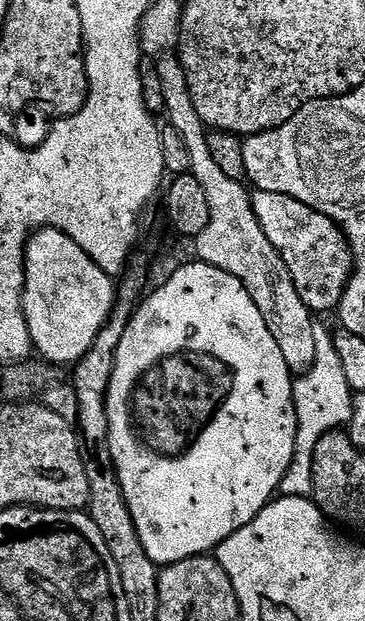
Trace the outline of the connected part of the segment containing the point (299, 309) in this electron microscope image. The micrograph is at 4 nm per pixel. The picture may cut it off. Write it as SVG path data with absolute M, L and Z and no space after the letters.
M164 54L154 61L157 70L157 78L161 78L161 90L165 94L165 116L168 116L169 127L177 130L181 138L185 138L185 146L189 150L189 162L191 163L190 175L201 182L205 195L209 197L209 226L200 236L194 237L193 244L199 251L198 259L209 266L217 266L217 270L225 270L225 274L233 274L249 290L249 298L257 302L257 310L265 318L269 326L269 334L277 338L277 346L281 346L281 354L285 357L285 366L289 366L292 374L302 374L307 372L313 366L313 358L317 358L317 338L313 338L313 330L316 321L313 319L313 313L301 302L301 294L297 294L297 286L293 286L293 278L281 262L281 254L273 250L273 242L265 238L265 230L261 230L261 222L257 222L257 214L253 214L251 205L251 192L243 189L244 185L240 181L226 176L213 162L213 153L209 151L209 142L207 141L208 127L201 122L201 114L197 114L197 106L193 106L193 94L189 94L189 80L185 78L185 70L181 66L178 55Z

